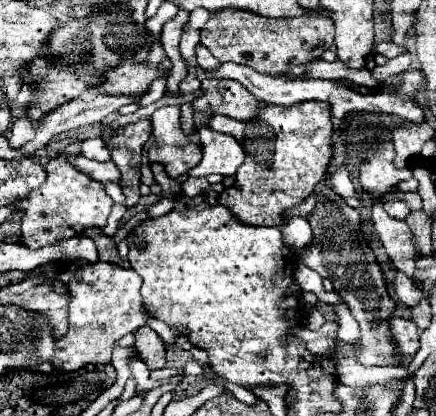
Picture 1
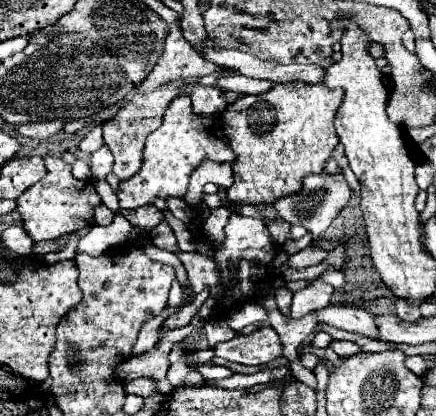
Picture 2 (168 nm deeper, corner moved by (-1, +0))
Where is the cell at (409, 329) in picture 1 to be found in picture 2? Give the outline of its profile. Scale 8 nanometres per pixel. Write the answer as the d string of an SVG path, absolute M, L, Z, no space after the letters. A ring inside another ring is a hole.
M328 306L324 310L316 310L318 312L318 320L322 324L330 324L334 328L342 328L346 332L354 332L366 338L376 340L378 330L374 326L372 314L356 308L356 306Z

